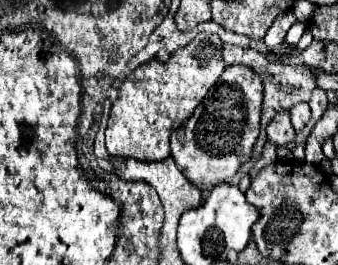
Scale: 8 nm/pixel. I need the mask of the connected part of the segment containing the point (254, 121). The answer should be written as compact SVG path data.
M228 66L194 114L174 130L170 146L176 166L202 192L226 182L238 172L242 162L250 160L252 146L260 132L260 114L262 82L258 74L246 70L246 66Z

